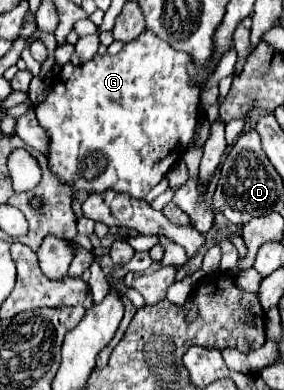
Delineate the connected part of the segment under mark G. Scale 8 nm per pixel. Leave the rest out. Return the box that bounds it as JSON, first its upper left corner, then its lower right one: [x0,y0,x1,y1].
[33,29,199,199]

